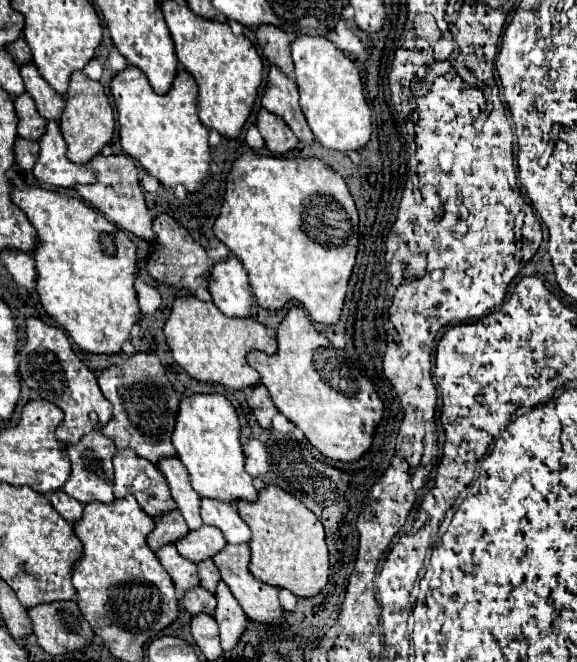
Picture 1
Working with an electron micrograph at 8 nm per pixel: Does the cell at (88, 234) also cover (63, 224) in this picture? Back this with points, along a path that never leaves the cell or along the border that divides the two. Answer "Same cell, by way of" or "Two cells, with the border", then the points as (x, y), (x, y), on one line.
Same cell, by way of (74, 237)

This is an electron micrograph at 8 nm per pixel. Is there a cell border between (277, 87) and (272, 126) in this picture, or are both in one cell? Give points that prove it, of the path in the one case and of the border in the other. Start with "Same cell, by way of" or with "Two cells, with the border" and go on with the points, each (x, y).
Two cells, with the border (262, 108), (283, 119), (292, 130), (292, 133), (299, 139), (301, 145)

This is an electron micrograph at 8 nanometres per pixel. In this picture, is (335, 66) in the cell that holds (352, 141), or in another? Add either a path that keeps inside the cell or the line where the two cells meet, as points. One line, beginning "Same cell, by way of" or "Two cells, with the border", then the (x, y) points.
Same cell, by way of (339, 104)

